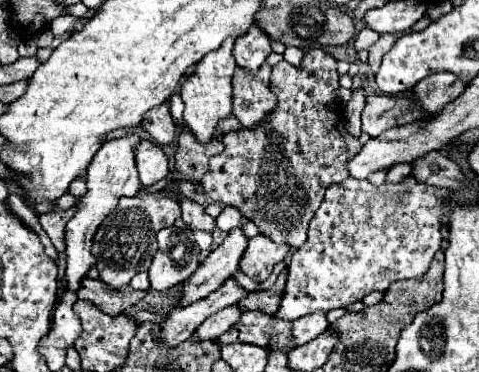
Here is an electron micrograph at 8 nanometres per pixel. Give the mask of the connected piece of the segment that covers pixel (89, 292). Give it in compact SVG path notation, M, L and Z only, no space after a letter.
M86 277L78 289L80 299L92 301L96 307L100 307L104 313L108 313L112 317L128 311L146 293L148 291L134 291L130 285L126 285L122 289L112 289L112 287L106 287L106 283L102 283L100 279L94 281L90 277Z

